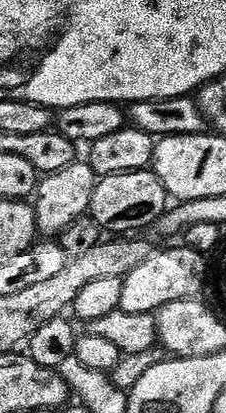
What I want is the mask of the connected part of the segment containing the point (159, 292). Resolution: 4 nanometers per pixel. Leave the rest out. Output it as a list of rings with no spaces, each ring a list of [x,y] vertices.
[[[191,245],[173,246],[170,250],[151,252],[139,268],[126,274],[121,286],[121,302],[119,308],[123,312],[139,312],[156,315],[167,304],[175,304],[179,300],[197,298],[205,286],[206,255],[193,249]]]

